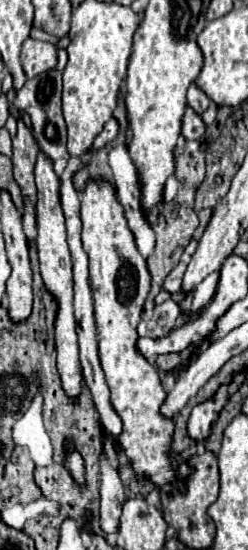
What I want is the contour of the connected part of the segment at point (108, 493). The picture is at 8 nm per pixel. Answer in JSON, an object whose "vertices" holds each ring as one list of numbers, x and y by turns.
{"vertices":[[103,451,101,459,99,459,99,467,101,467,101,529,105,533,113,533,117,531,117,523,121,517,121,503,125,501,125,493,123,493,123,483,119,479,119,471,111,465,109,455]]}

